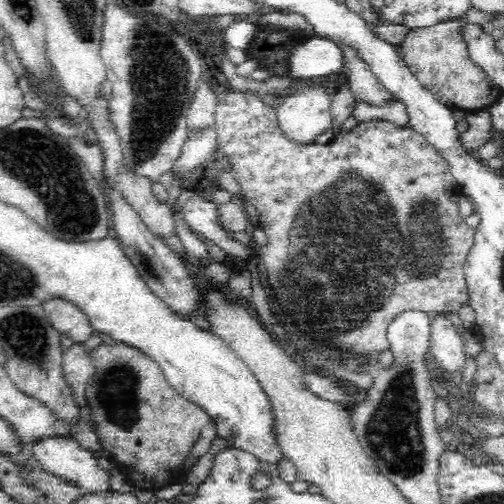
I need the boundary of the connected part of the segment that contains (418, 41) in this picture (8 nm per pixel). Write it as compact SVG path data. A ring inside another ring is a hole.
M460 18L439 22L425 29L409 30L398 51L420 86L438 102L453 110L473 113L494 104L503 92L488 76L486 69L470 58L469 45L465 39L466 25L469 22Z

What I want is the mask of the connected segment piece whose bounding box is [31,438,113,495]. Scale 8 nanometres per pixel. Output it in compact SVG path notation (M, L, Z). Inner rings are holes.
M73 438L42 441L41 444L33 446L31 455L34 462L36 462L36 466L47 473L59 476L73 487L86 490L88 494L107 495L113 491L111 484L112 472L101 468L95 454L80 448Z

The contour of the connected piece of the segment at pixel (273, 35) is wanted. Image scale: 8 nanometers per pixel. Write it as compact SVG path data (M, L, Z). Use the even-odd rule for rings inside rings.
M257 25L244 51L248 58L256 61L276 76L289 76L292 66L292 52L304 45L312 36L283 26Z

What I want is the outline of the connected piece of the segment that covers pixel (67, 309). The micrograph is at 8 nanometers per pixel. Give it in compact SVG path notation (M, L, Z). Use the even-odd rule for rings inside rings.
M54 299L42 305L46 318L61 336L70 338L74 345L90 341L92 325L77 306L62 299Z

